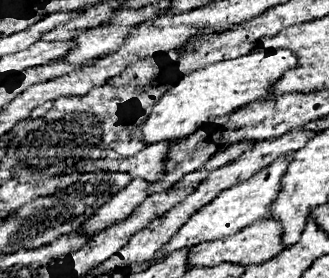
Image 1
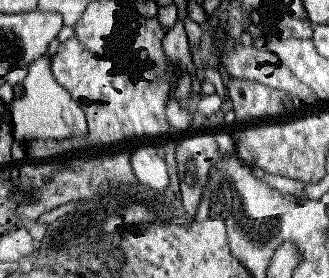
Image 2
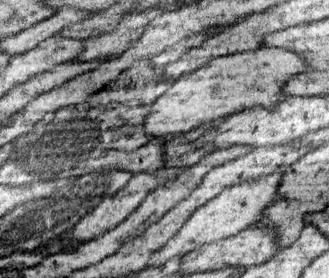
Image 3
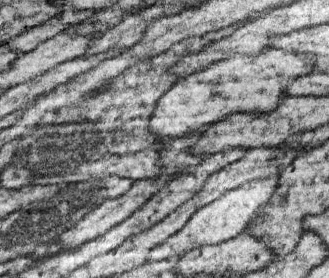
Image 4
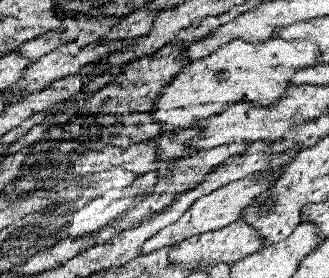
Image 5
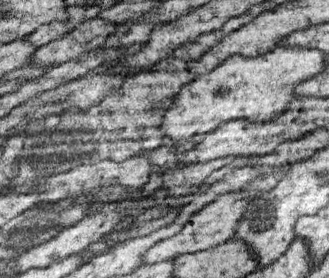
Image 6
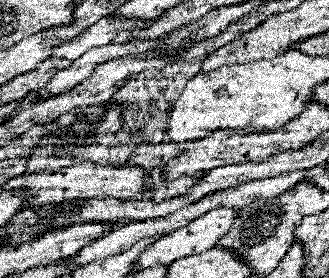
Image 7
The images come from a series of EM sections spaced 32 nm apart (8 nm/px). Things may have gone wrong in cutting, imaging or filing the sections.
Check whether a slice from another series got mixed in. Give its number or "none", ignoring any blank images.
2

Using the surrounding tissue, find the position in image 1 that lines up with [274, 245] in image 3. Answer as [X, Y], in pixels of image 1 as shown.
[274, 247]

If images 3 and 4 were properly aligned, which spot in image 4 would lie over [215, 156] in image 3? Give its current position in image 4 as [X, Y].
[216, 158]

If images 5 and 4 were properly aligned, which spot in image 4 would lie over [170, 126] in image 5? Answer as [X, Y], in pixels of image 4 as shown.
[167, 135]

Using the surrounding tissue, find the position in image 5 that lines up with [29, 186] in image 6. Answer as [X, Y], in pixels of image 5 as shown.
[33, 192]

